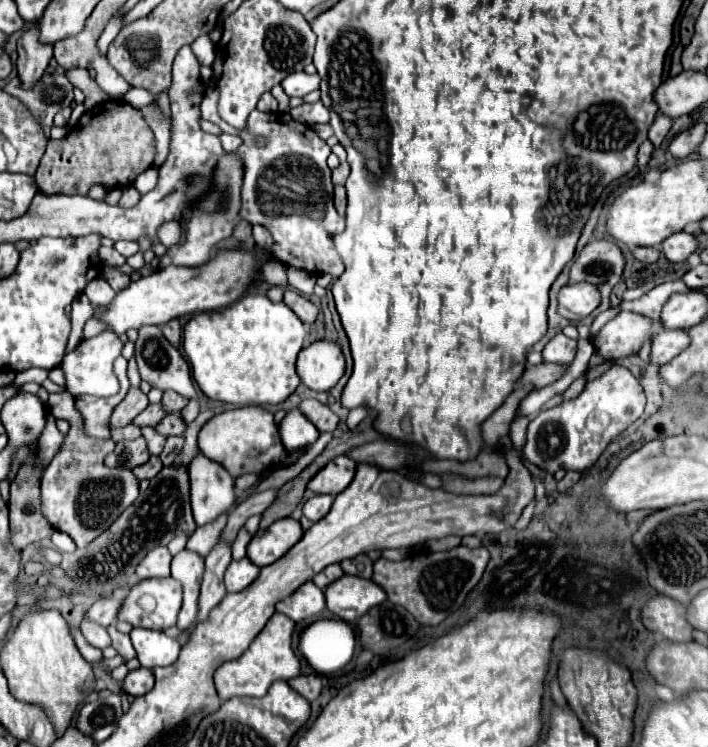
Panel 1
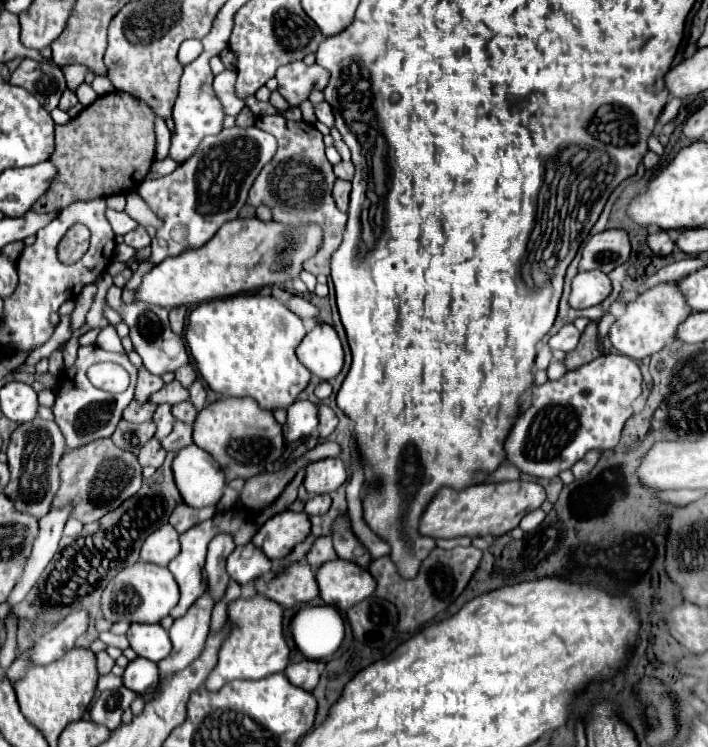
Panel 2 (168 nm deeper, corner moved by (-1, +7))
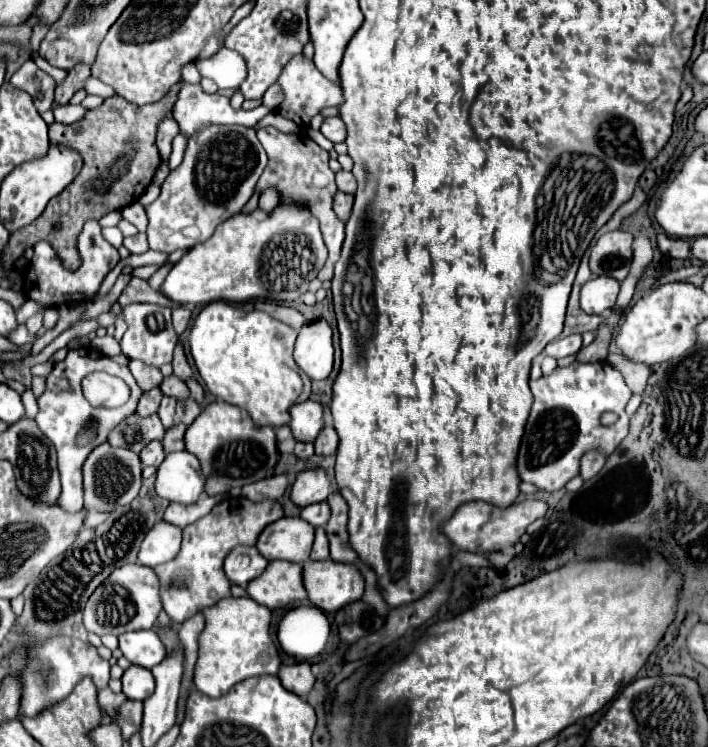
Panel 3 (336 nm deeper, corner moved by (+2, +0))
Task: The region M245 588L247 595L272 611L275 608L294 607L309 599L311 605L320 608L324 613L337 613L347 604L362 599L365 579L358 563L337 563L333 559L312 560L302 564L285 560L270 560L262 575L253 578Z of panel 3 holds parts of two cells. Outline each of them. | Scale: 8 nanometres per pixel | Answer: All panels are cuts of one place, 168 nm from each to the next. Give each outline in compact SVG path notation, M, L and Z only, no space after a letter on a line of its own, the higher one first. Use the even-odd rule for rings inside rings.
M328 559L324 561L312 560L302 563L303 567L303 585L307 592L311 605L320 608L324 613L337 613L339 609L344 608L362 599L365 579L356 564L337 563L336 560Z
M270 560L262 575L245 587L247 595L272 611L300 605L308 599L302 573L302 564Z

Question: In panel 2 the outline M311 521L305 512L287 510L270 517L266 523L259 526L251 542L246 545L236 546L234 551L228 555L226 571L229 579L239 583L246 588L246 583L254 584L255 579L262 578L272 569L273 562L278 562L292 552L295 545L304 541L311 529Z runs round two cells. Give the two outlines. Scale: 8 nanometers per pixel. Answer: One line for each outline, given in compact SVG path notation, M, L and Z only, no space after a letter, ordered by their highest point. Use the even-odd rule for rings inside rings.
M283 511L259 526L251 542L270 560L278 562L290 554L295 545L306 539L311 531L310 523L305 512Z
M249 542L246 545L236 546L228 555L226 571L229 579L246 588L246 583L254 584L255 579L267 575L272 566L273 561Z

